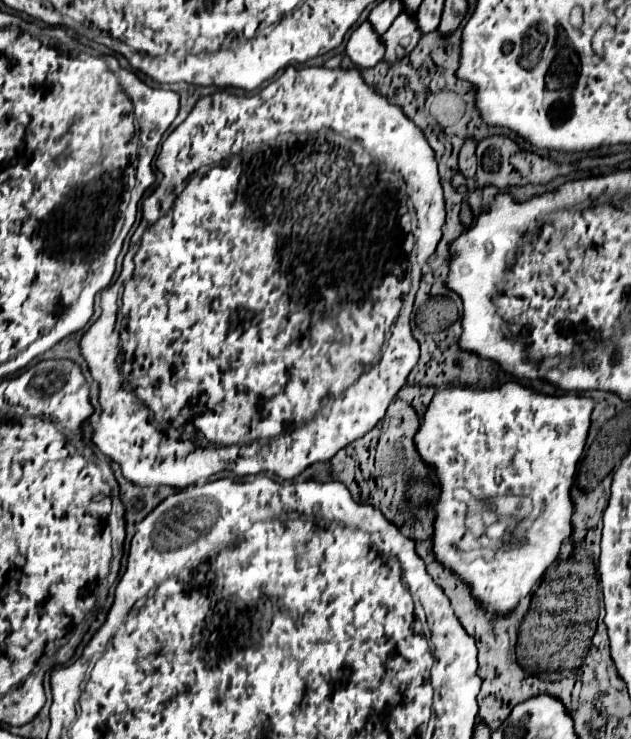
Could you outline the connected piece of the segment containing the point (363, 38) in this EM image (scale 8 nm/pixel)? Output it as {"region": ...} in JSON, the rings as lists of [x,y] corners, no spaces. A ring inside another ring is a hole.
{"region":[[[363,22],[351,34],[345,52],[357,68],[373,68],[377,62],[383,60],[383,54],[385,54],[381,50],[381,38],[373,34],[373,28],[369,28],[369,22]]]}

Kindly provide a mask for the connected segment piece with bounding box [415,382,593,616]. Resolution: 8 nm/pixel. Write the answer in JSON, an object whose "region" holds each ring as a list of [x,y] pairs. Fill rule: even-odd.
{"region":[[[517,382],[493,388],[491,394],[489,390],[453,386],[433,396],[415,434],[417,452],[441,482],[433,550],[437,560],[471,584],[473,596],[481,606],[491,606],[505,616],[497,606],[513,608],[523,596],[531,594],[539,586],[545,568],[559,554],[565,538],[569,538],[573,514],[569,492],[575,466],[583,454],[591,412],[591,398],[575,394],[543,396]],[[457,488],[467,488],[481,498],[527,496],[533,510],[525,516],[531,526],[523,530],[523,540],[511,550],[483,558],[483,548],[473,548],[473,536],[465,526],[465,504],[453,496]]]}

